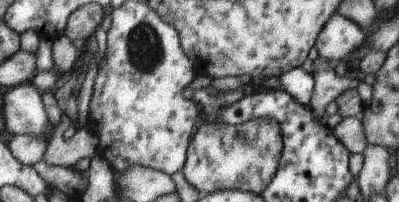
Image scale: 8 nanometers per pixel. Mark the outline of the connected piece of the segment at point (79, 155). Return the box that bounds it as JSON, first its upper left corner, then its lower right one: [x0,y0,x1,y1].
[43,112,98,167]

